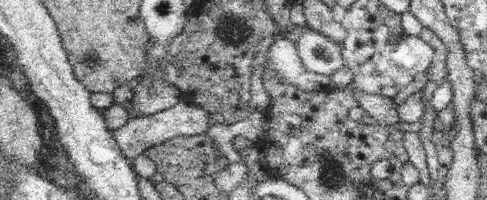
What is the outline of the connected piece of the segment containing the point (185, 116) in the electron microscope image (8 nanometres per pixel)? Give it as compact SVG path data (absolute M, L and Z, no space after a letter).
M182 98L170 109L158 111L158 113L152 115L129 118L126 124L119 129L111 131L111 134L117 141L118 147L123 151L124 157L133 166L134 159L138 155L144 154L146 149L150 149L154 145L164 143L167 139L172 139L176 136L195 136L206 133L210 127L210 123L208 122L209 116L211 116L210 113L206 113L204 109L194 105L193 101Z

